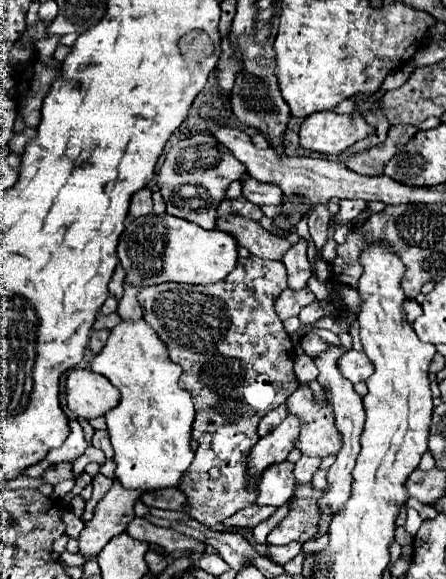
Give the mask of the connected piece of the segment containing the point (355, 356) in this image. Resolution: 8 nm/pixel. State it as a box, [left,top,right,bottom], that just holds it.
[338,350,374,384]

